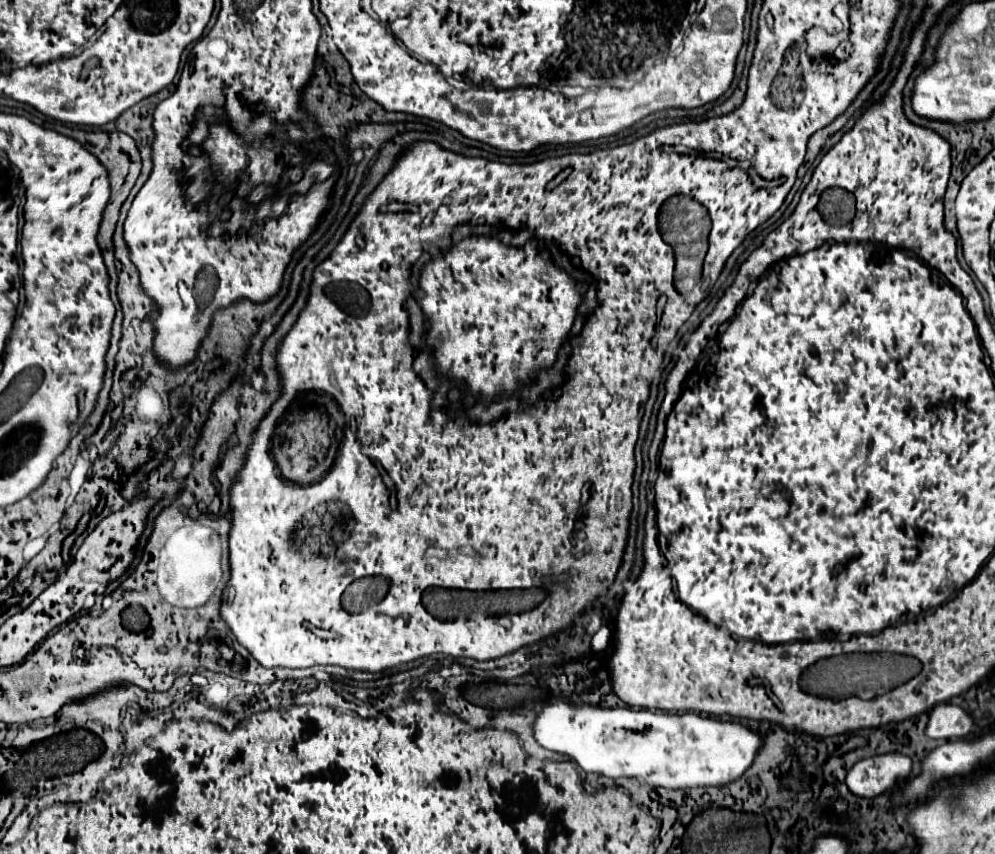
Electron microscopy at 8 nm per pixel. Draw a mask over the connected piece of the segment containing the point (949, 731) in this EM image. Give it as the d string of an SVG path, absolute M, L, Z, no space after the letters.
M937 704L929 712L929 724L925 734L935 740L957 740L973 732L973 718L959 706Z

